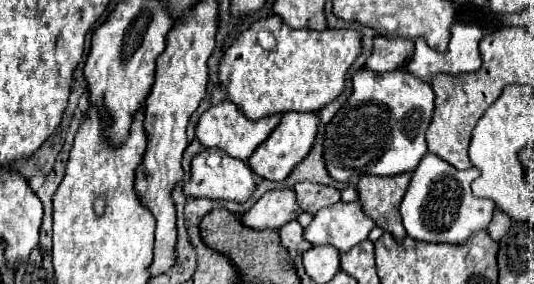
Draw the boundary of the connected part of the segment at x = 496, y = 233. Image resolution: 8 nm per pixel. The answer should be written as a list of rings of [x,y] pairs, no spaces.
[[[495,208],[495,212],[493,212],[493,220],[489,222],[489,228],[487,228],[489,236],[491,236],[493,240],[499,240],[501,234],[505,234],[509,228],[511,228],[511,220],[509,220],[499,208]]]

